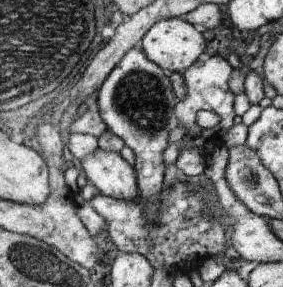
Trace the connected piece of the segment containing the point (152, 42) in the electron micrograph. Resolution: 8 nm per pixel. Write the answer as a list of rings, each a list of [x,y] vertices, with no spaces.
[[[171,18],[155,23],[142,37],[141,47],[164,70],[183,74],[197,62],[207,43],[194,24]]]

